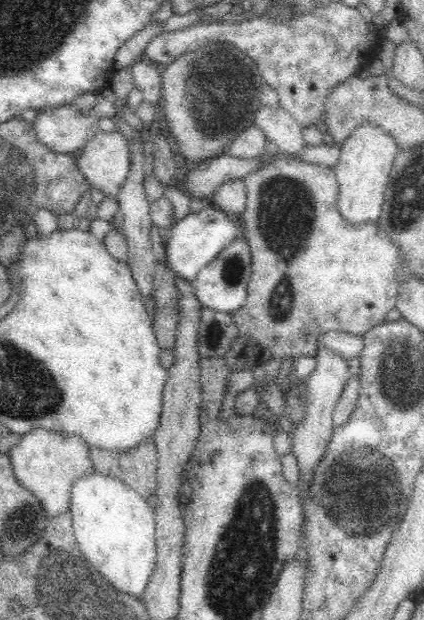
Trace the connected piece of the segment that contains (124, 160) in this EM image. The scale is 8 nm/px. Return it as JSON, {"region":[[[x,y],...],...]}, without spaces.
{"region":[[[117,130],[109,133],[99,131],[77,152],[76,166],[91,190],[101,190],[107,199],[117,200],[132,166],[128,143]]]}

